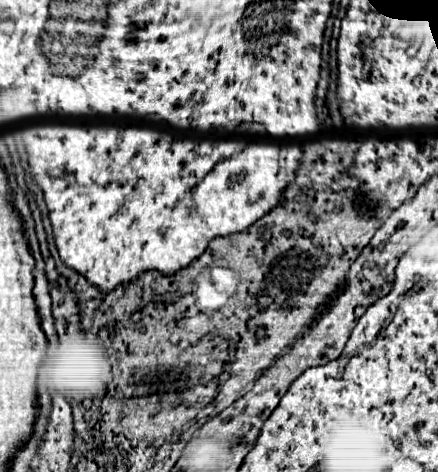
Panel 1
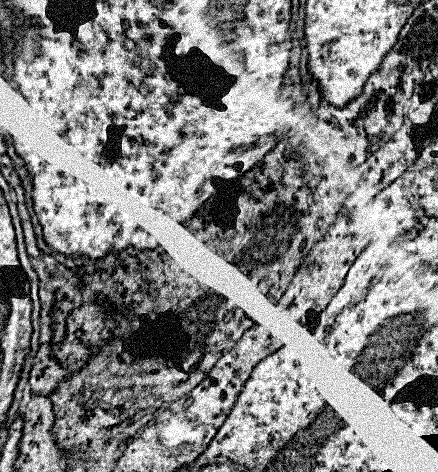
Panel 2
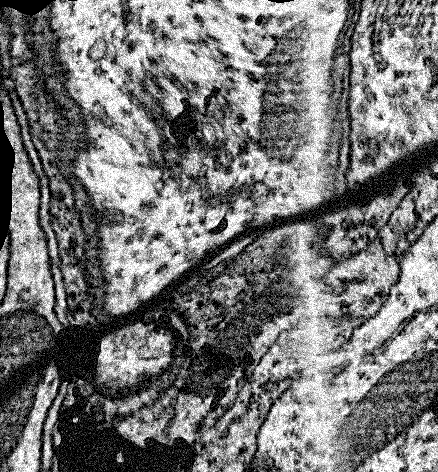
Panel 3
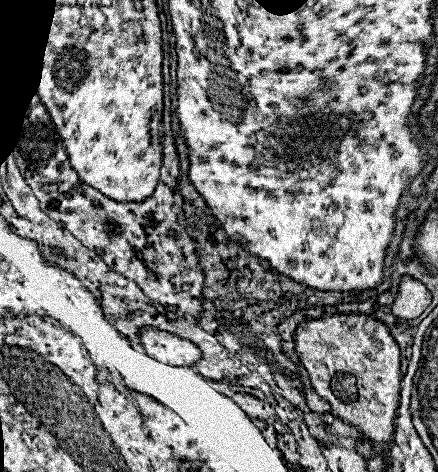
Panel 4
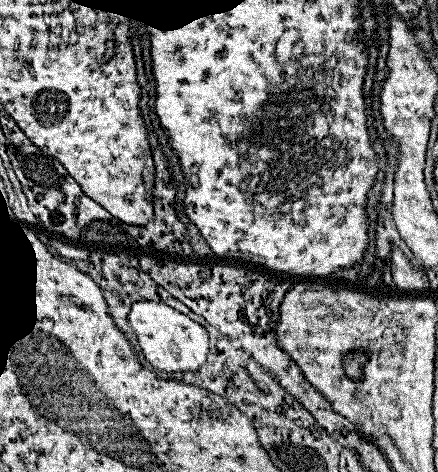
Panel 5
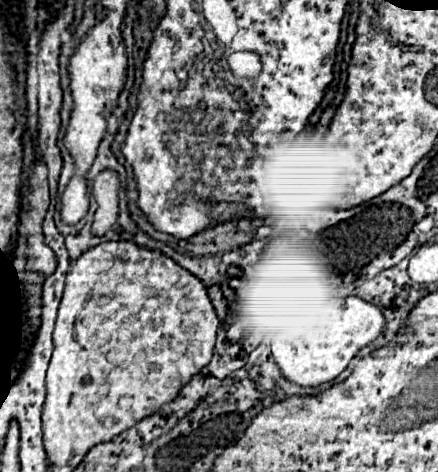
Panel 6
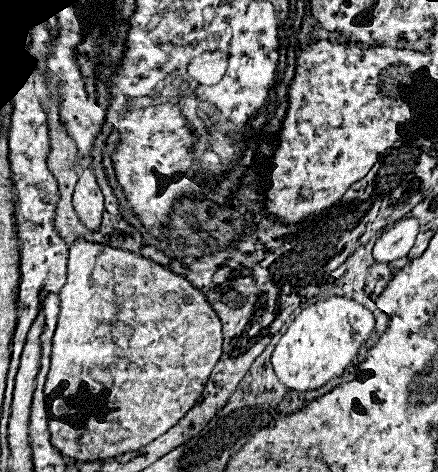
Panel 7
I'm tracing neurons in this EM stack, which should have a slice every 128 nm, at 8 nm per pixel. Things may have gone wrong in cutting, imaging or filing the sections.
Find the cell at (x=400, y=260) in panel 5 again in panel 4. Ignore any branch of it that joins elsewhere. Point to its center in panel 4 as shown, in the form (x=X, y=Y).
(x=411, y=301)

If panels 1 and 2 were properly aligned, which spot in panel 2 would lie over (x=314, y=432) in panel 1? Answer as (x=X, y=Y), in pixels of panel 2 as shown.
(x=287, y=418)

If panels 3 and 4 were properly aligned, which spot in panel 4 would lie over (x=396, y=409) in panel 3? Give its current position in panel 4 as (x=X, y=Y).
(x=71, y=427)

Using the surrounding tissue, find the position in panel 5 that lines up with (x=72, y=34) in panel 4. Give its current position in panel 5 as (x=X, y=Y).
(x=43, y=79)

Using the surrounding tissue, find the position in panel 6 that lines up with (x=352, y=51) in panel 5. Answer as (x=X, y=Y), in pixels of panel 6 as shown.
(x=149, y=23)

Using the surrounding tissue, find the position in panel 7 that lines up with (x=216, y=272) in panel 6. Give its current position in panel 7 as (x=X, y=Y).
(x=215, y=286)

